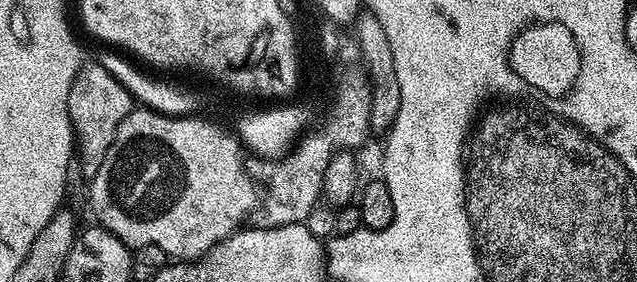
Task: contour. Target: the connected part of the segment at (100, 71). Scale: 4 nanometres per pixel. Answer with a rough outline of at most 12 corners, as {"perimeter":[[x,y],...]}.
{"perimeter":[[83,64],[68,95],[76,165],[93,179],[130,93]]}

